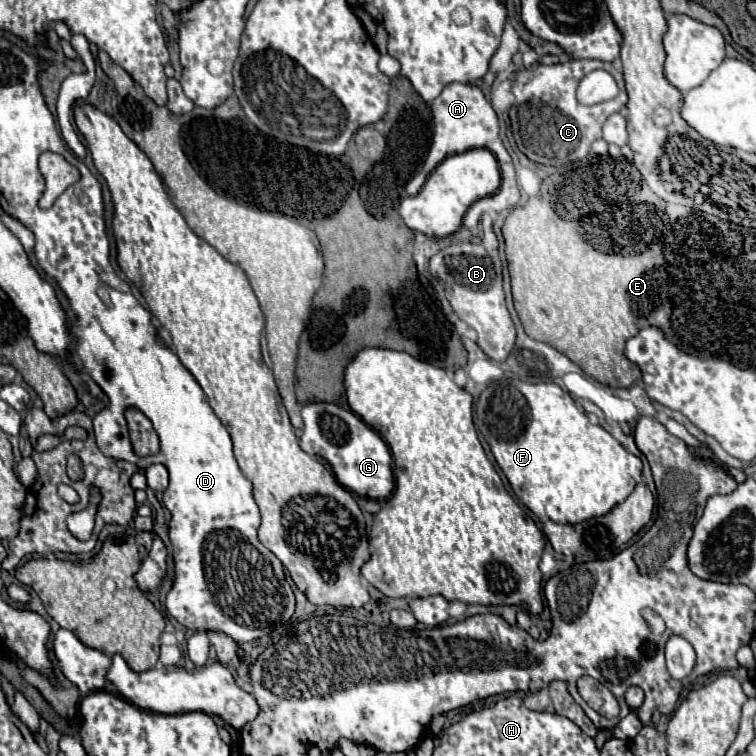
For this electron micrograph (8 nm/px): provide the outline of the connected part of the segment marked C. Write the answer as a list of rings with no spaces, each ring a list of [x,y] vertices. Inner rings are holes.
[[[568,60],[566,64],[536,64],[534,68],[522,68],[516,74],[516,82],[512,84],[512,94],[516,96],[512,108],[510,108],[510,122],[512,122],[512,136],[516,140],[516,146],[532,160],[542,166],[558,166],[570,164],[576,160],[586,158],[590,152],[590,144],[598,138],[602,138],[602,126],[606,118],[614,112],[620,112],[626,102],[626,88],[622,72],[614,68],[610,62],[600,60]],[[602,68],[608,70],[620,88],[620,94],[614,100],[606,100],[594,106],[584,106],[576,98],[578,82],[584,78],[584,74]]]

